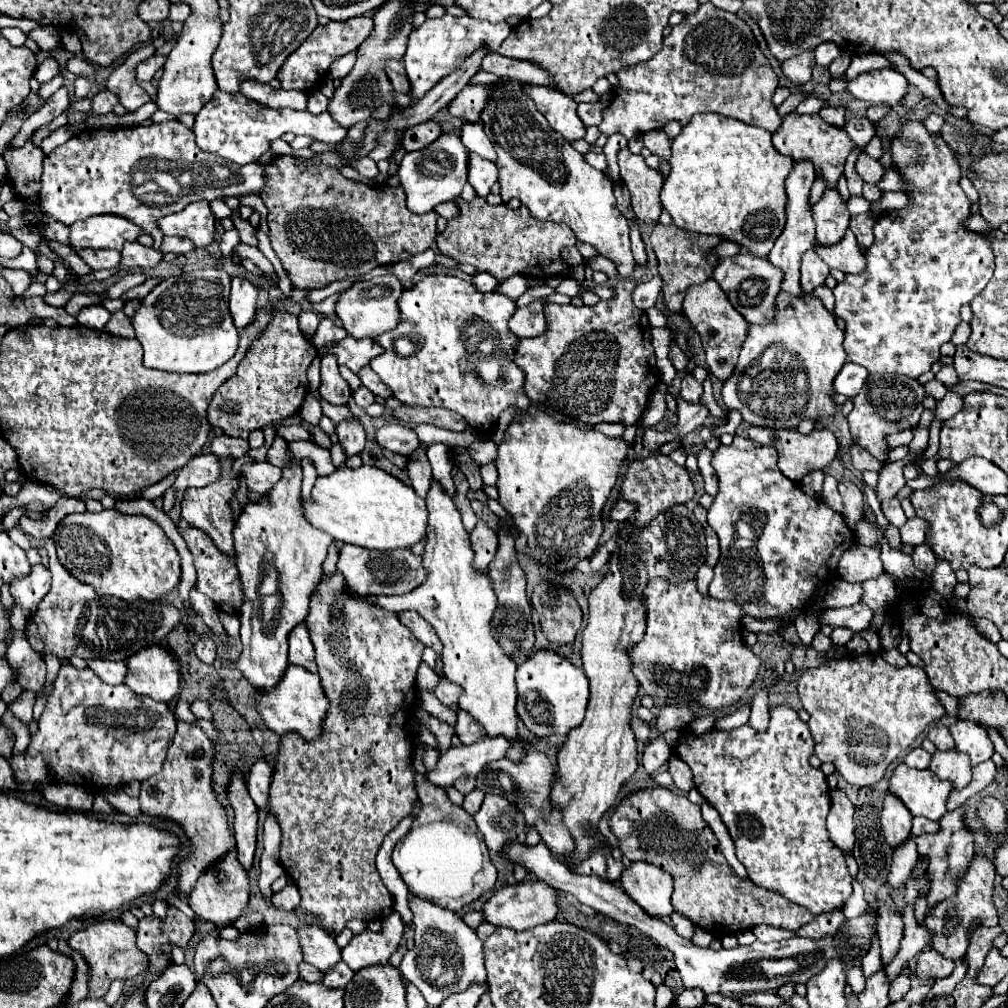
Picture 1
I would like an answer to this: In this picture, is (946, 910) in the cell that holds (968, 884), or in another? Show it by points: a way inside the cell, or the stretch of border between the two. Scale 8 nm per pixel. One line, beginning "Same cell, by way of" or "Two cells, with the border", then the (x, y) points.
Same cell, by way of (956, 901)

